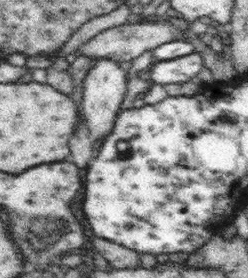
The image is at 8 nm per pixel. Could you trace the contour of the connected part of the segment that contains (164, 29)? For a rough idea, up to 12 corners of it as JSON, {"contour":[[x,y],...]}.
{"contour":[[128,22],[96,34],[79,51],[129,64],[185,39],[189,22]]}

